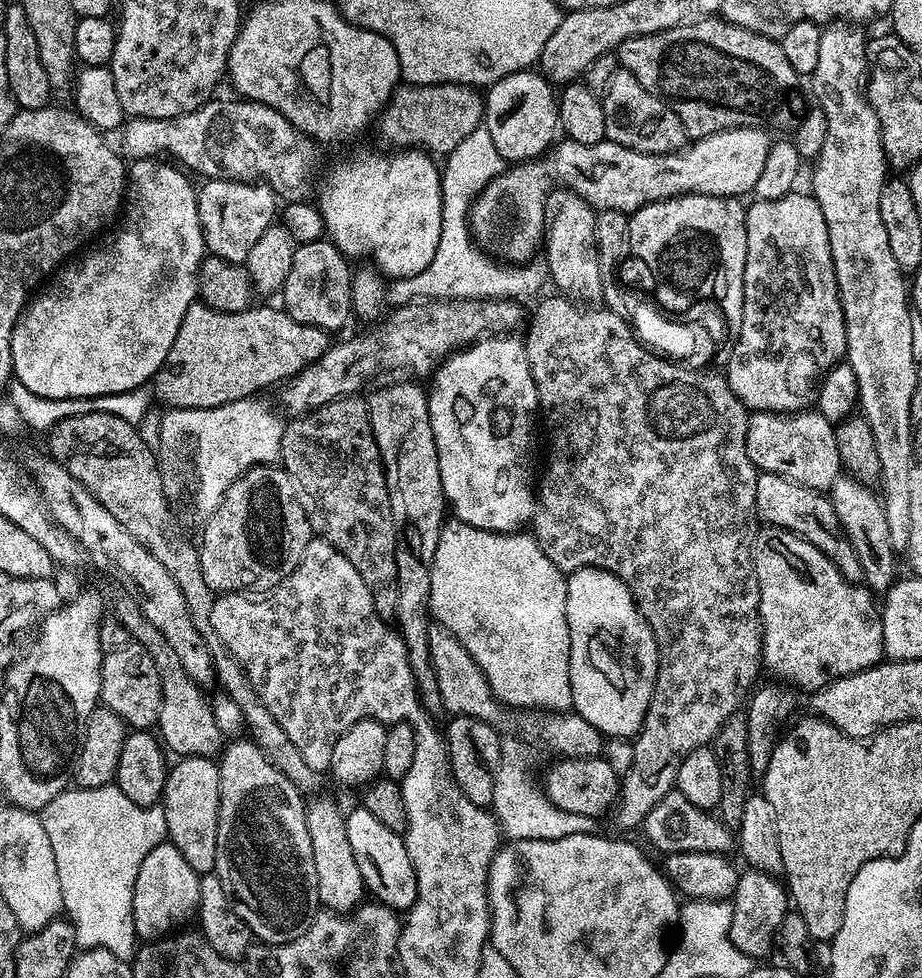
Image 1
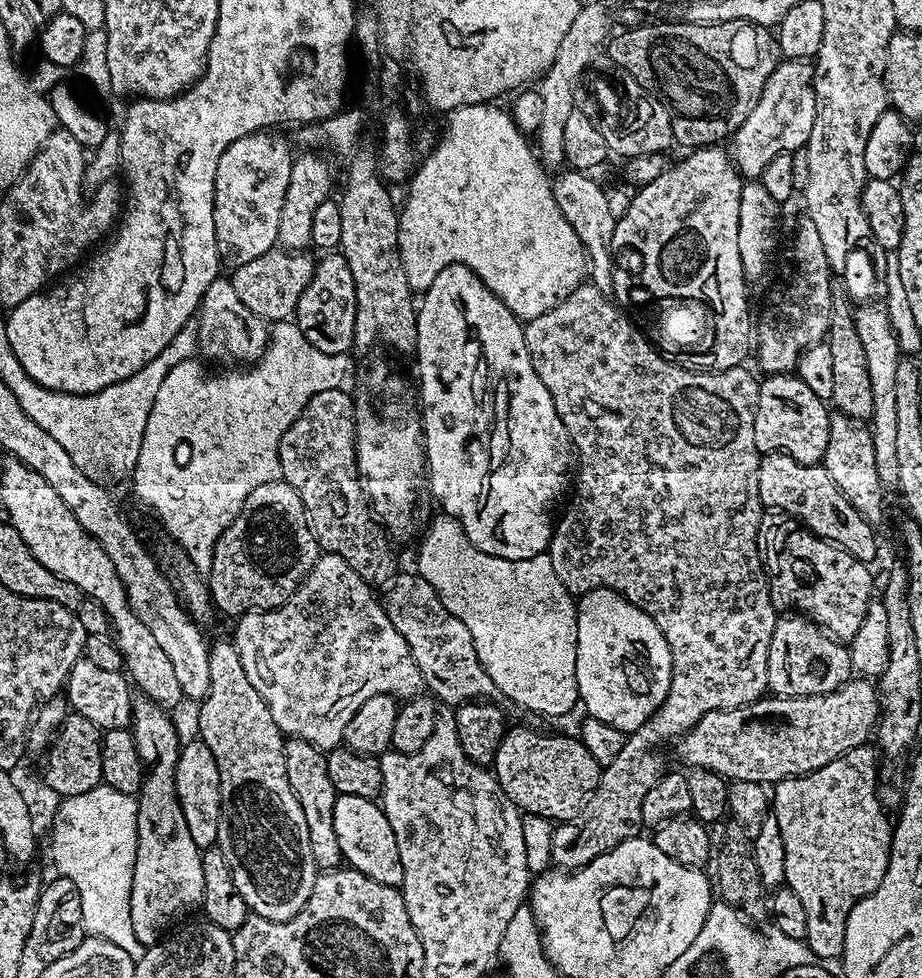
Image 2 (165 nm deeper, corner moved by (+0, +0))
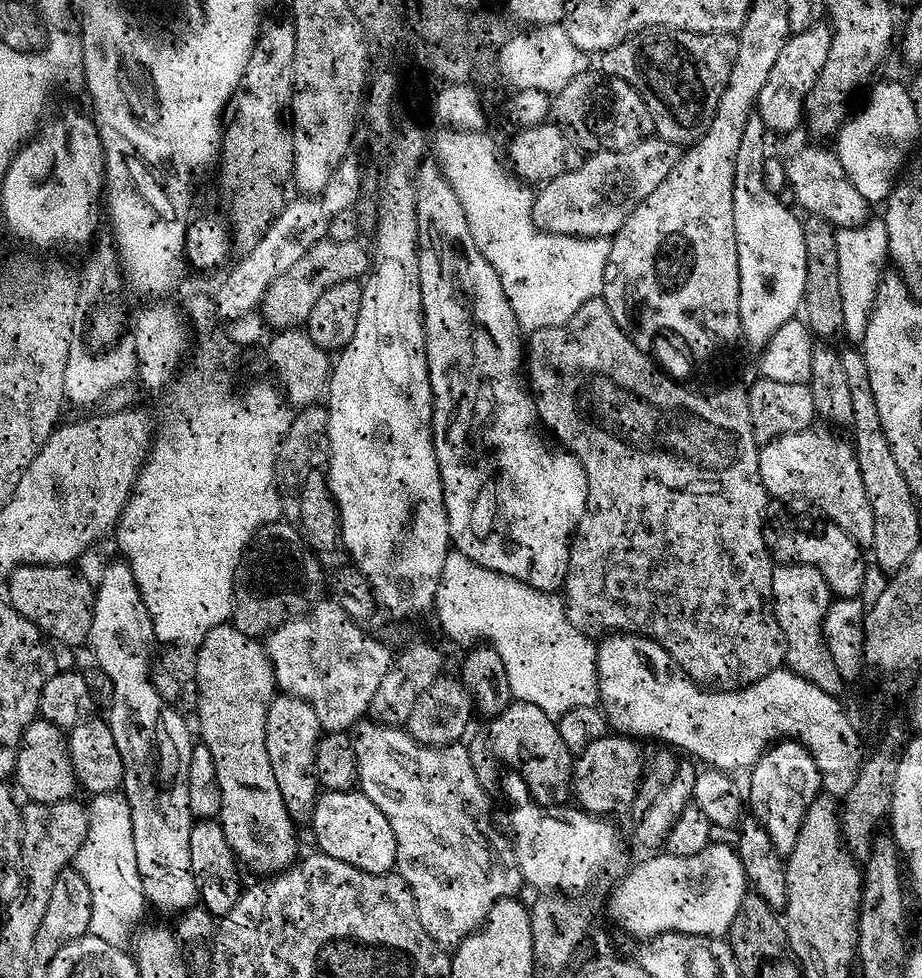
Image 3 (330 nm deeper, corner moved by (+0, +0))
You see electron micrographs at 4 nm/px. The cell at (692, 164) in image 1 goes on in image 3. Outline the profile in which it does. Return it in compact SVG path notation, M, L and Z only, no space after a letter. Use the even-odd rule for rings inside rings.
M824 22L813 24L805 32L789 35L782 50L778 50L778 58L774 58L774 67L770 69L770 78L766 78L766 86L762 86L758 97L758 115L764 121L765 129L792 132L799 124L801 127L808 92L826 62L831 41L832 33Z

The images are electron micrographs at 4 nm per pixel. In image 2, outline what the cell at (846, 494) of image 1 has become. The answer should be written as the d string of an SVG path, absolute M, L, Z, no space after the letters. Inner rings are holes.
M833 415L828 421L828 445L822 461L830 474L834 486L862 514L867 524L879 525L879 520L884 516L884 495L886 489L878 478L878 466L874 462L874 438L871 427L867 423L854 420L849 416Z

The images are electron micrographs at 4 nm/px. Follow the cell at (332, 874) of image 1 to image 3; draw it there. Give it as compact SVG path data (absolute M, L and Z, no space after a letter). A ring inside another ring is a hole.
M273 695L266 714L266 754L270 754L270 770L274 770L284 805L290 810L311 810L316 807L318 785L314 754L321 735L318 716L307 702L297 696Z

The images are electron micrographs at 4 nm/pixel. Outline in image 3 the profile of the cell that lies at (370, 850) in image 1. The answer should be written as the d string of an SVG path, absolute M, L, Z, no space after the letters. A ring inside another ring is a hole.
M359 790L350 792L324 792L311 809L312 832L316 835L315 847L330 858L350 862L350 866L364 872L388 874L396 863L396 843L390 822L374 802Z

